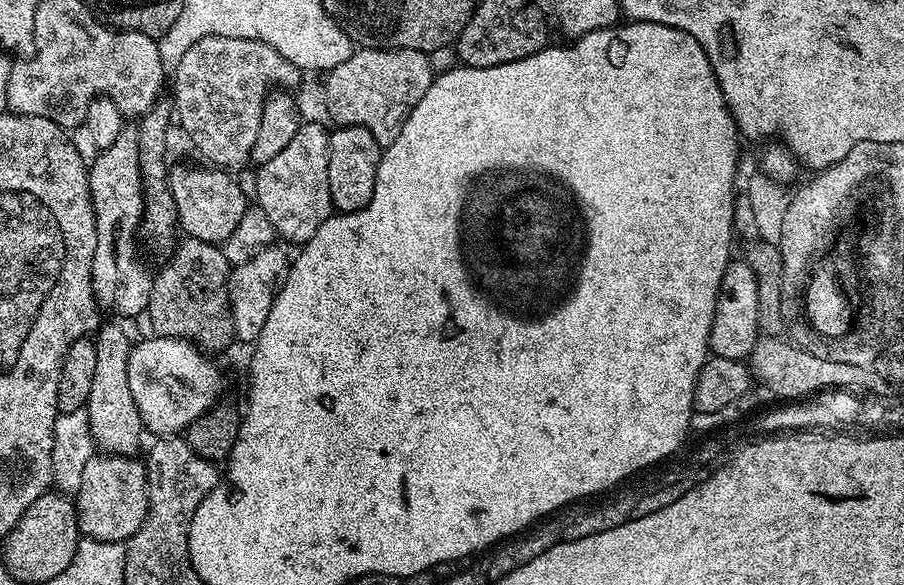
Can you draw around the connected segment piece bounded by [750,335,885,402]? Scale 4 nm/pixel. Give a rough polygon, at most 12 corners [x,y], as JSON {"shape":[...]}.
{"shape":[[761,335],[750,371],[784,402],[837,384],[885,389],[864,369]]}

